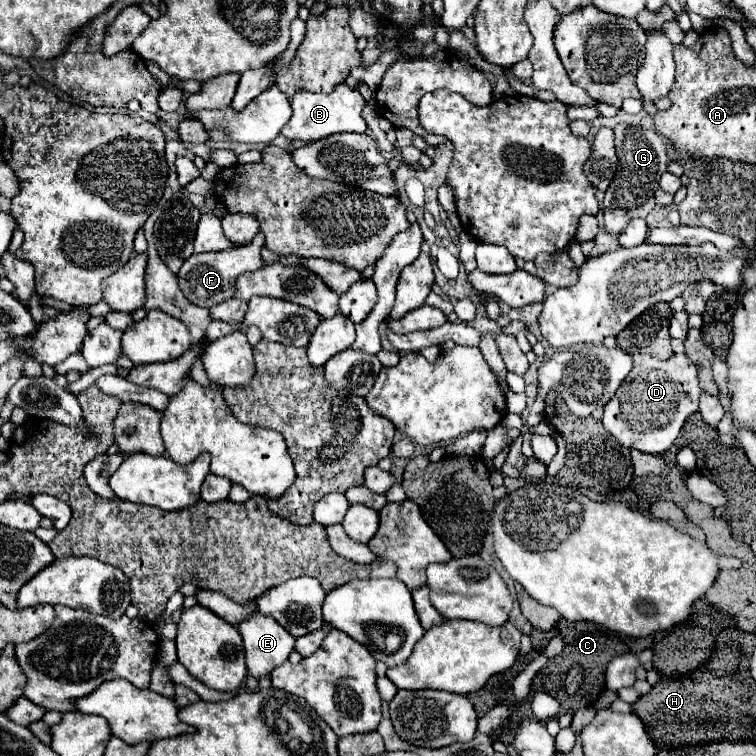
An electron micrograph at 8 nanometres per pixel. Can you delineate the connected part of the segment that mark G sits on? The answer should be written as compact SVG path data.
M618 124L614 128L616 134L616 154L618 168L612 184L608 186L602 202L604 228L608 234L618 236L630 218L646 218L646 214L654 208L654 190L658 188L660 176L666 172L666 164L670 162L664 138L654 130L644 130L640 126Z

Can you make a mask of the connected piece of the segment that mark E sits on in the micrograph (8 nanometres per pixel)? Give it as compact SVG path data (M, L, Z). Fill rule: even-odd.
M258 610L236 628L244 640L248 672L256 678L268 676L276 666L284 664L294 650L296 640L276 620Z

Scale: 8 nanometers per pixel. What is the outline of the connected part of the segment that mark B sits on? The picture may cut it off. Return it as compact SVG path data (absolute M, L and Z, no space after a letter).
M338 84L332 94L312 94L312 92L296 92L290 100L292 104L292 118L282 128L282 134L288 140L300 140L304 144L322 140L332 134L342 132L364 132L366 120L362 118L362 110L368 104L358 88L348 88L346 84Z

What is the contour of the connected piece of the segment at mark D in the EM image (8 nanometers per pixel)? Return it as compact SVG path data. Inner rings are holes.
M634 354L632 360L632 372L604 406L602 424L624 448L658 456L676 442L686 418L698 410L698 370L684 354L674 354L668 360L658 360L650 354Z

